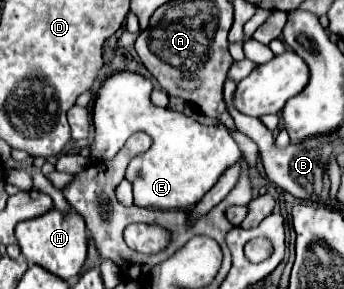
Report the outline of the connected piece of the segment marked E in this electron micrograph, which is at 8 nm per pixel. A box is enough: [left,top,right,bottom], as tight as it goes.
[91,70,241,210]

